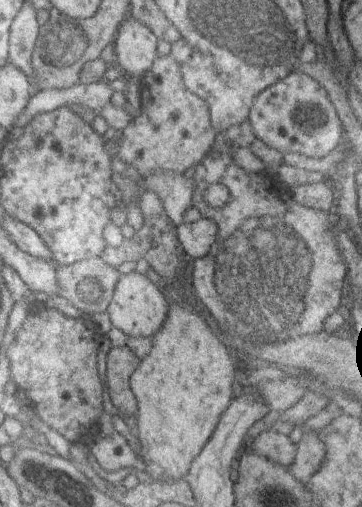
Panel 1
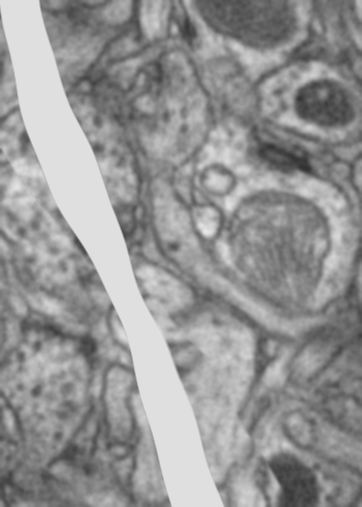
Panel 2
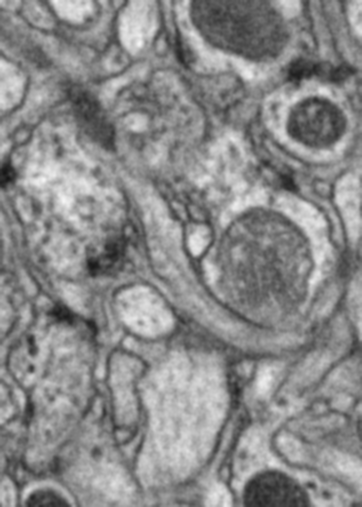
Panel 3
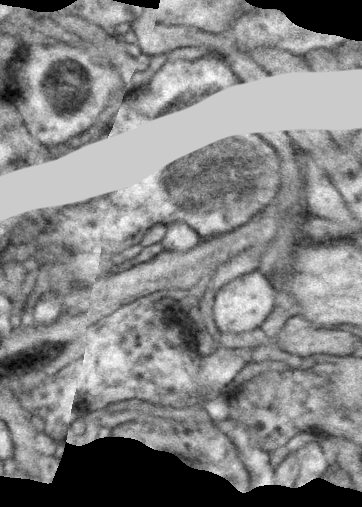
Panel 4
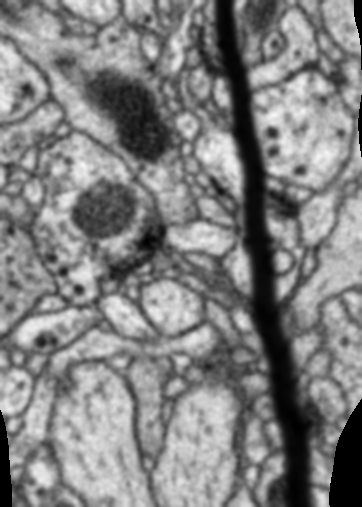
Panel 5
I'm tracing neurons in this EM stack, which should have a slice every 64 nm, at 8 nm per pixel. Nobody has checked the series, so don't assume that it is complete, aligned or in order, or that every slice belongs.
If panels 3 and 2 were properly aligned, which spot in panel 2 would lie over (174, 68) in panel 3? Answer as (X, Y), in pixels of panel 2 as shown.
(183, 51)

